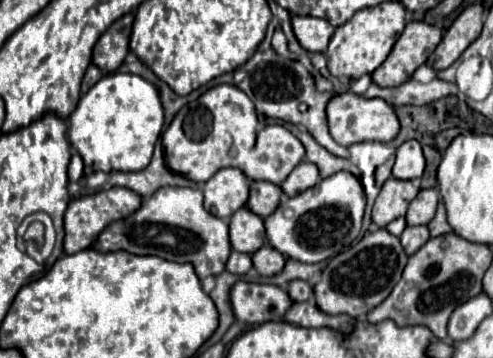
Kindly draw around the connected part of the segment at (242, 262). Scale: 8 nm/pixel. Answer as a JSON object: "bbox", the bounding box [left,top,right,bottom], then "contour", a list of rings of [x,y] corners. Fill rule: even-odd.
{"bbox":[226,251,252,275],"contour":[[[232,251],[228,261],[226,261],[226,269],[234,275],[244,275],[248,269],[252,267],[252,259],[250,255],[246,253],[238,253],[238,251]]]}

